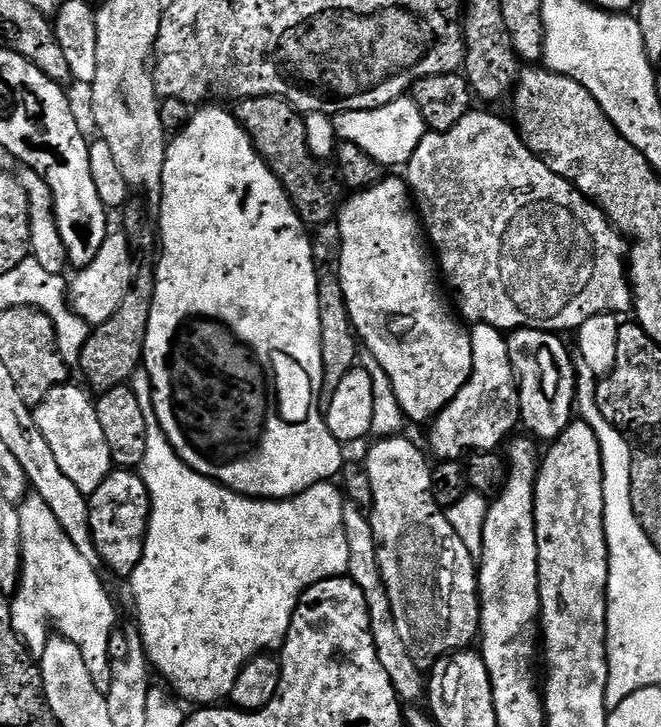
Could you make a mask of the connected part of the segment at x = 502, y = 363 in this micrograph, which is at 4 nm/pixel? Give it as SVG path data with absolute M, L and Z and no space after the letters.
M477 324L472 333L472 377L431 421L427 447L437 461L459 461L473 452L494 452L513 435L520 419L520 386L510 362L508 336L494 326Z

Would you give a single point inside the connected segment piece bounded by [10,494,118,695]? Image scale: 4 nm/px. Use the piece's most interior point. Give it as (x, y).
(58, 585)

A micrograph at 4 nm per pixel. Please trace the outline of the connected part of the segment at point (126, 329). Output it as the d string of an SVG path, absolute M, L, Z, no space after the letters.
M151 263L139 265L128 297L114 310L114 318L95 325L88 333L86 346L82 346L78 371L88 379L87 387L96 388L97 393L110 390L119 384L128 384L136 368L141 367L144 358L146 330L150 326L150 310L156 293L156 273Z

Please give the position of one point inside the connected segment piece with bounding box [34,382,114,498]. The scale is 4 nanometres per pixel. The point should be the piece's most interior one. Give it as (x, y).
(67, 417)

